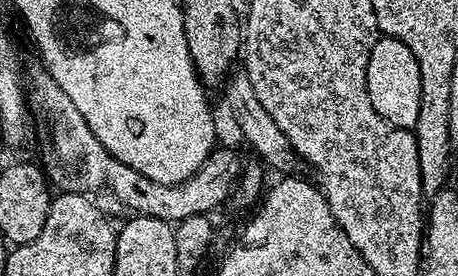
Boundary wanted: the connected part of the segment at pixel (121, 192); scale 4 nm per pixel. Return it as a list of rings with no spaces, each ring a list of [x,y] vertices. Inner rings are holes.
[[[37,66],[29,76],[26,76],[26,108],[31,119],[32,116],[36,119],[36,136],[40,139],[40,157],[38,160],[42,165],[42,171],[55,187],[57,184],[57,189],[60,192],[96,194],[92,192],[98,191],[99,188],[109,188],[113,198],[118,203],[125,204],[130,210],[129,213],[138,216],[158,218],[165,220],[168,224],[175,225],[179,221],[190,218],[191,215],[211,213],[211,208],[218,207],[223,200],[225,203],[231,197],[233,188],[241,174],[242,161],[240,162],[239,154],[234,149],[223,148],[223,146],[217,147],[211,152],[195,176],[191,176],[179,186],[154,182],[138,170],[130,170],[130,166],[115,160],[102,146],[102,142],[98,142],[94,130],[90,130],[90,126],[86,126],[86,118],[82,118],[82,114],[78,114],[78,106],[74,106],[74,102],[70,102],[70,98],[66,98],[66,94],[62,94],[62,86],[58,86],[58,82],[54,82],[48,69],[43,66]]]

